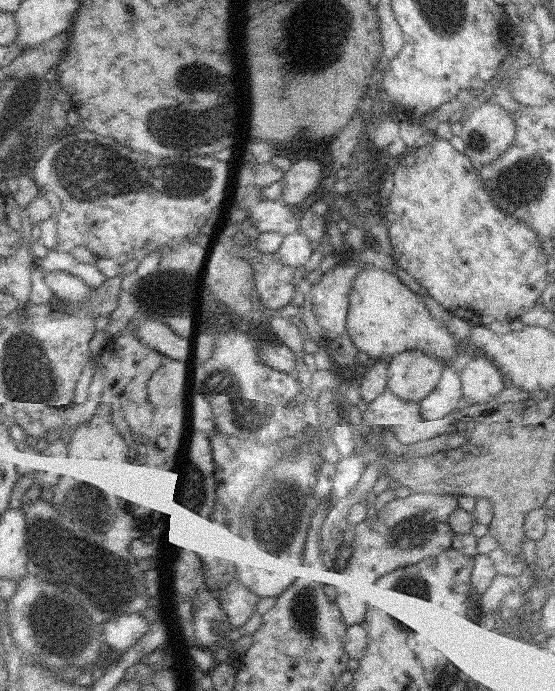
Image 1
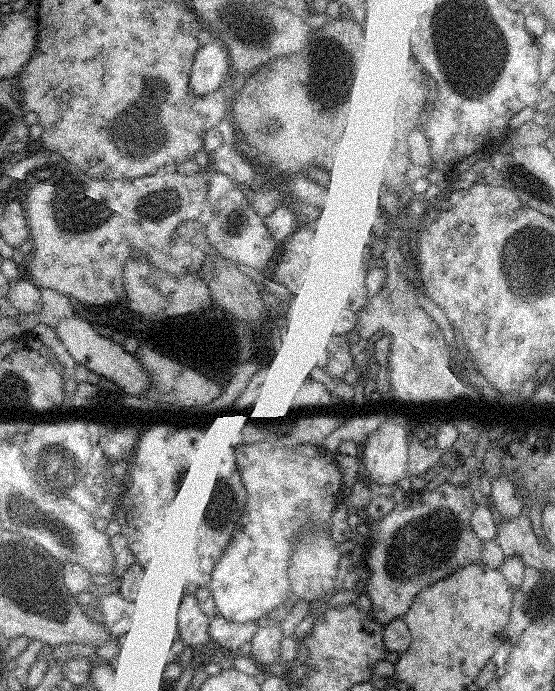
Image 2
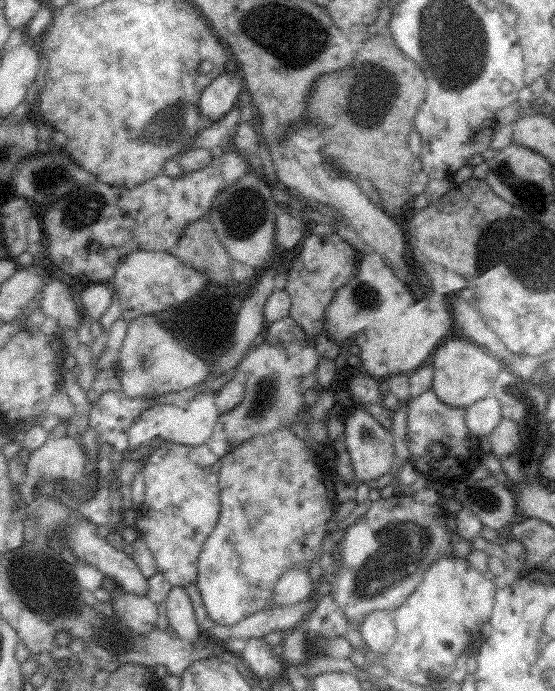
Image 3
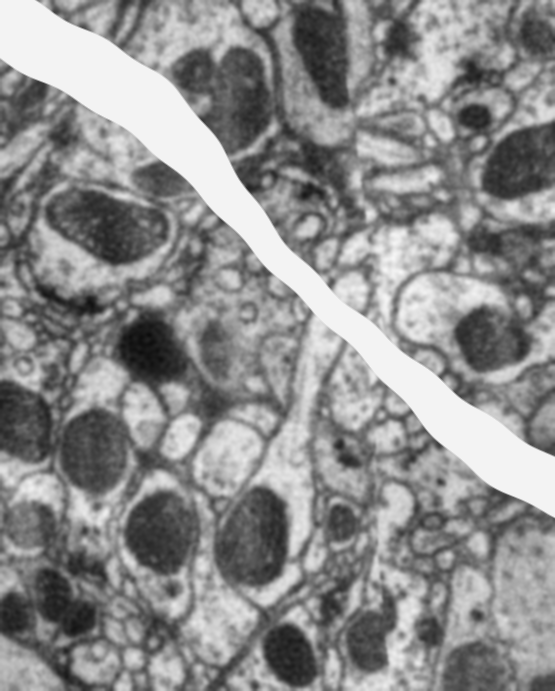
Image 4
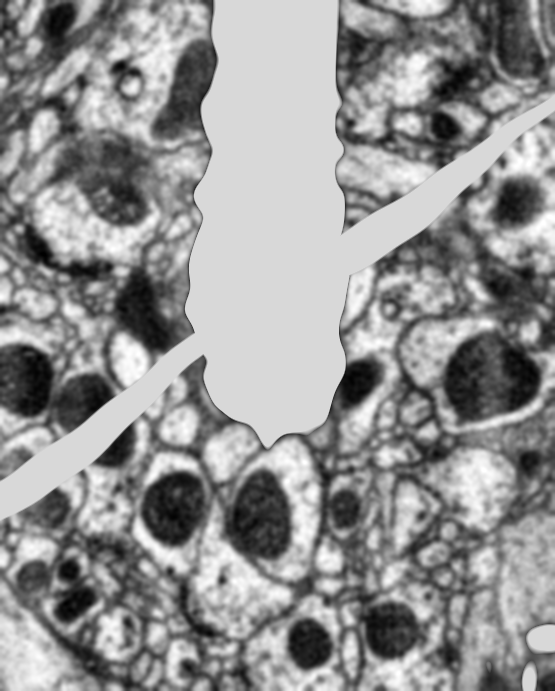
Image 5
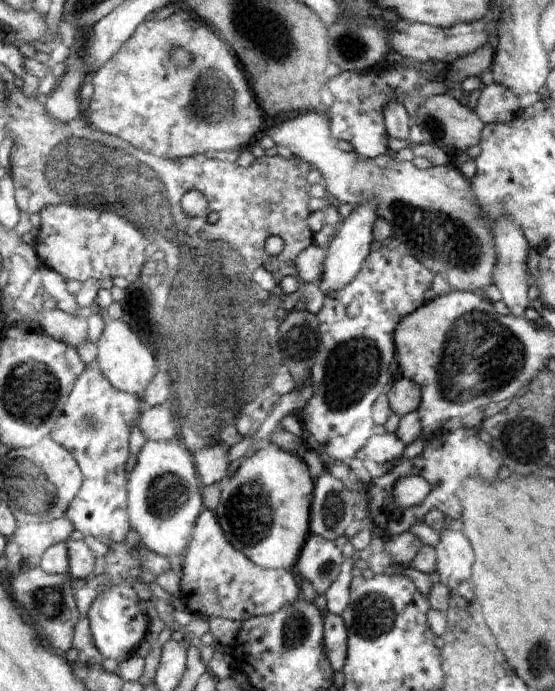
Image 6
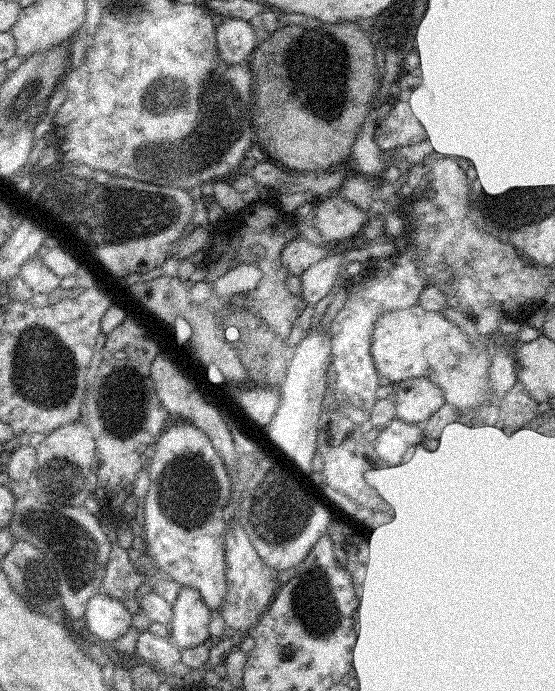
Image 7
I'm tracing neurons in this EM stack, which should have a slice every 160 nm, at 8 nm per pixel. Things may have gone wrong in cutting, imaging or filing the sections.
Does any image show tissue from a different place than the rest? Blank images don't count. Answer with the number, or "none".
none

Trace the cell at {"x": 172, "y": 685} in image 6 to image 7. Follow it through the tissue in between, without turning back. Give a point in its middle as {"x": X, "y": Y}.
{"x": 190, "y": 627}

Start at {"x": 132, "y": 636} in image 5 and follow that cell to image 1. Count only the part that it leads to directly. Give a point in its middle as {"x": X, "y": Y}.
{"x": 125, "y": 631}

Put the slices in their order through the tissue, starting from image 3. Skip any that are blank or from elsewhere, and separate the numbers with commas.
3, 2, 1, 7, 4, 5, 6

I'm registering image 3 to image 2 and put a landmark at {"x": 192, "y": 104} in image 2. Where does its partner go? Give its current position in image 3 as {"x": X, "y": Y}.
{"x": 211, "y": 108}

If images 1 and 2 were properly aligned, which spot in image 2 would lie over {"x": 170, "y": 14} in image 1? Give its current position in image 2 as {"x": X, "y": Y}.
{"x": 130, "y": 18}

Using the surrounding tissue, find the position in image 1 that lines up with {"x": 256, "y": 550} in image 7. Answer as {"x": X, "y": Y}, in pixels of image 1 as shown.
{"x": 236, "y": 568}

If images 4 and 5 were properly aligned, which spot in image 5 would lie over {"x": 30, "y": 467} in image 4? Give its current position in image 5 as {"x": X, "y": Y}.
{"x": 30, "y": 421}

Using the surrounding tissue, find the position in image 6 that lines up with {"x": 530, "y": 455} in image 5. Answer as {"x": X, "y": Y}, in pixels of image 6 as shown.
{"x": 519, "y": 440}

